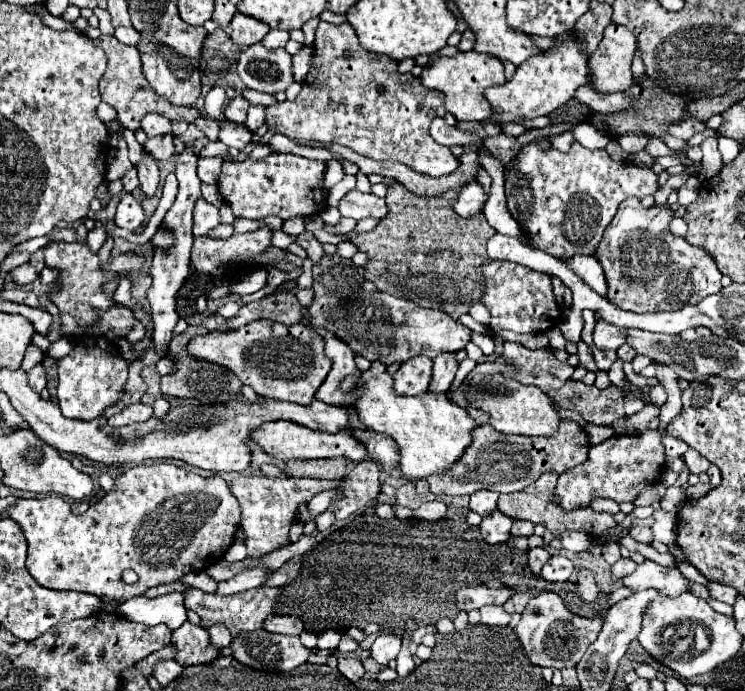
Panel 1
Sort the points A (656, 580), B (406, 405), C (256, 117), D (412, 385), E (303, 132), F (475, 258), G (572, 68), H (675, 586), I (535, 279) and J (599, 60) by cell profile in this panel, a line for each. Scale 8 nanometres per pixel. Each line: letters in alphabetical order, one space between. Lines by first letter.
A H
B
C
D
E
F
G
I
J

